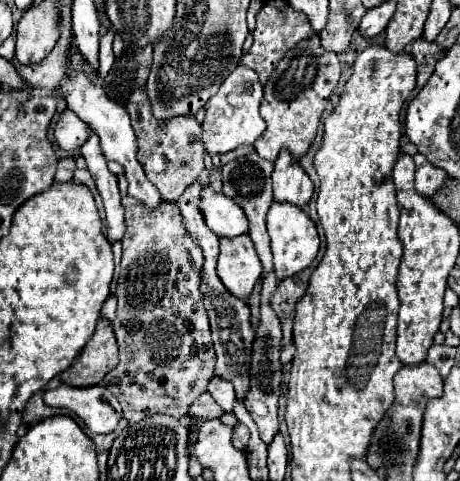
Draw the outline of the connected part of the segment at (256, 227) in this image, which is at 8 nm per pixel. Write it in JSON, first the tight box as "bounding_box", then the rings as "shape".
{"bounding_box":[223,152,273,280],"shape":[[[255,152],[227,162],[223,166],[223,194],[227,198],[231,198],[233,202],[237,202],[245,216],[249,218],[249,236],[255,244],[255,250],[259,254],[259,260],[263,264],[263,272],[261,272],[261,280],[273,272],[273,254],[271,254],[271,246],[269,246],[269,234],[265,228],[265,218],[269,212],[269,206],[273,204],[273,192],[271,192],[271,172],[273,172],[273,164],[259,158]]]}

